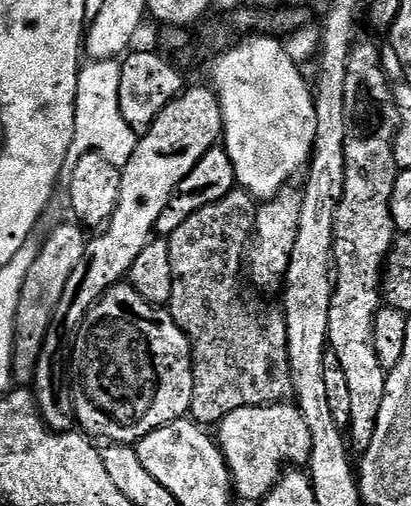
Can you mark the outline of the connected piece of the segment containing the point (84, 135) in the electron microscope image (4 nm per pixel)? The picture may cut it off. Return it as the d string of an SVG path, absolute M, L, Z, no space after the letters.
M93 59L85 63L77 78L76 92L76 124L74 125L74 139L65 157L66 169L70 170L78 163L82 152L92 151L104 156L106 161L118 169L127 166L132 153L138 147L140 137L129 127L121 115L119 102L120 68L117 59Z

